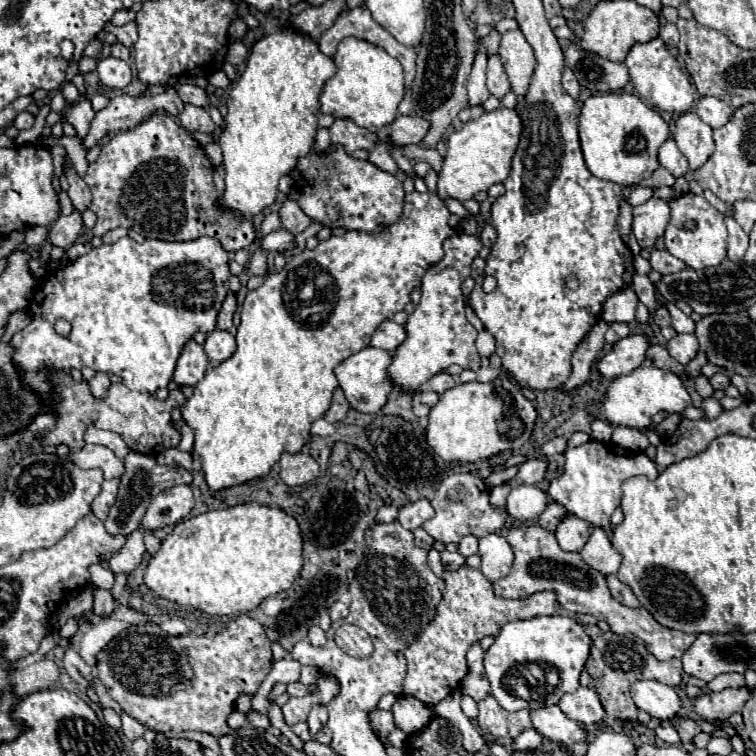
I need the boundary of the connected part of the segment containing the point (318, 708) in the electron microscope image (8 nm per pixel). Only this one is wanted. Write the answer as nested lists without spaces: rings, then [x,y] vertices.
[[[314,705],[312,711],[308,715],[308,727],[310,727],[310,733],[316,735],[316,731],[326,725],[328,720],[328,711],[324,705]]]

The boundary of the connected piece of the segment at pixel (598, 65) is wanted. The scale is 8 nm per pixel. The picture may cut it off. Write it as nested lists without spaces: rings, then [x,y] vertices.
[[[568,45],[564,57],[566,67],[570,67],[580,85],[590,91],[618,91],[630,81],[624,63],[608,61],[596,53],[584,51],[578,45]]]

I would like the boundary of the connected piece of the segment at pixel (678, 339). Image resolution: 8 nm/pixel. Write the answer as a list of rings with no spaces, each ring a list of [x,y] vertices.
[[[678,333],[668,341],[668,353],[682,365],[690,363],[698,353],[698,341],[692,333]]]

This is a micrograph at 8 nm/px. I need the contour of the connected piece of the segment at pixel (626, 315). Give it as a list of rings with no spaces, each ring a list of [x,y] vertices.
[[[626,289],[626,291],[618,291],[614,295],[610,295],[606,299],[606,303],[602,305],[602,319],[608,321],[608,325],[612,323],[632,323],[634,321],[634,313],[636,313],[636,305],[638,305],[638,297],[634,291]]]

